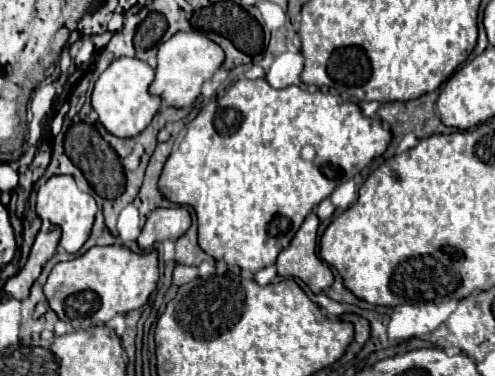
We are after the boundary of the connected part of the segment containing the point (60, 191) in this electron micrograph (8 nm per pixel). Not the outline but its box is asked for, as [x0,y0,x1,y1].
[37,176,97,254]

